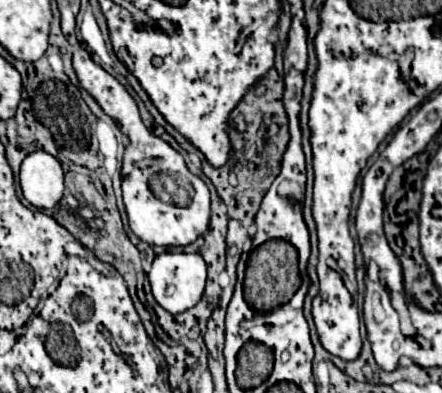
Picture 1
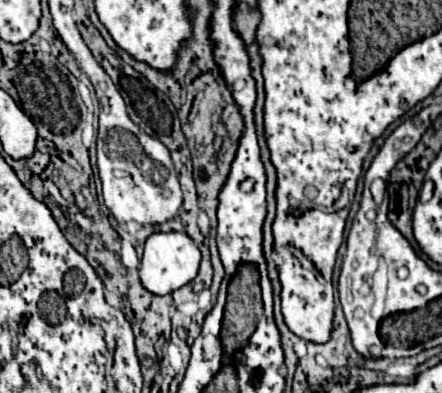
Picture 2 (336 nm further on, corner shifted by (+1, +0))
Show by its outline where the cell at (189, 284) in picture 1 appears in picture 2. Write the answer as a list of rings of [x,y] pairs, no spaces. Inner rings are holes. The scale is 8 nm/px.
[[[156,232],[148,236],[144,244],[144,254],[140,260],[140,280],[146,290],[162,296],[194,280],[194,276],[198,274],[198,266],[200,266],[200,250],[186,232]]]

